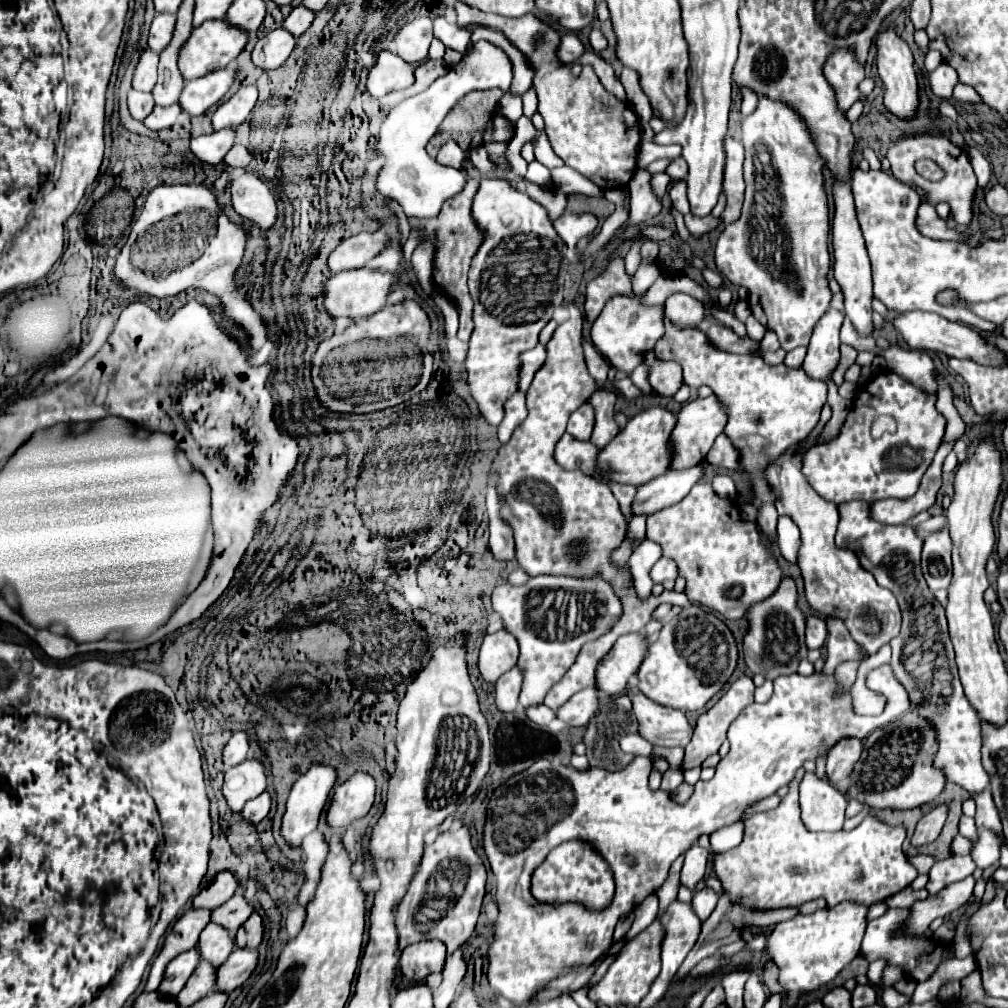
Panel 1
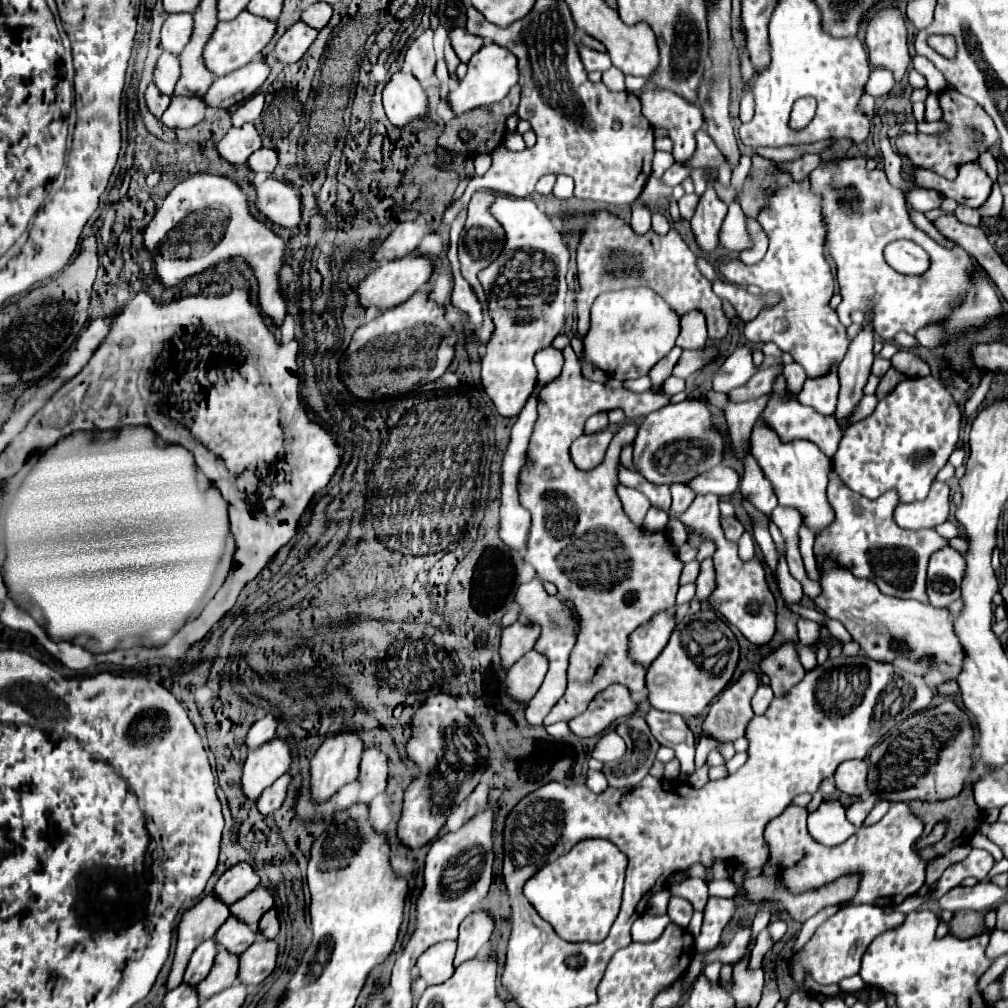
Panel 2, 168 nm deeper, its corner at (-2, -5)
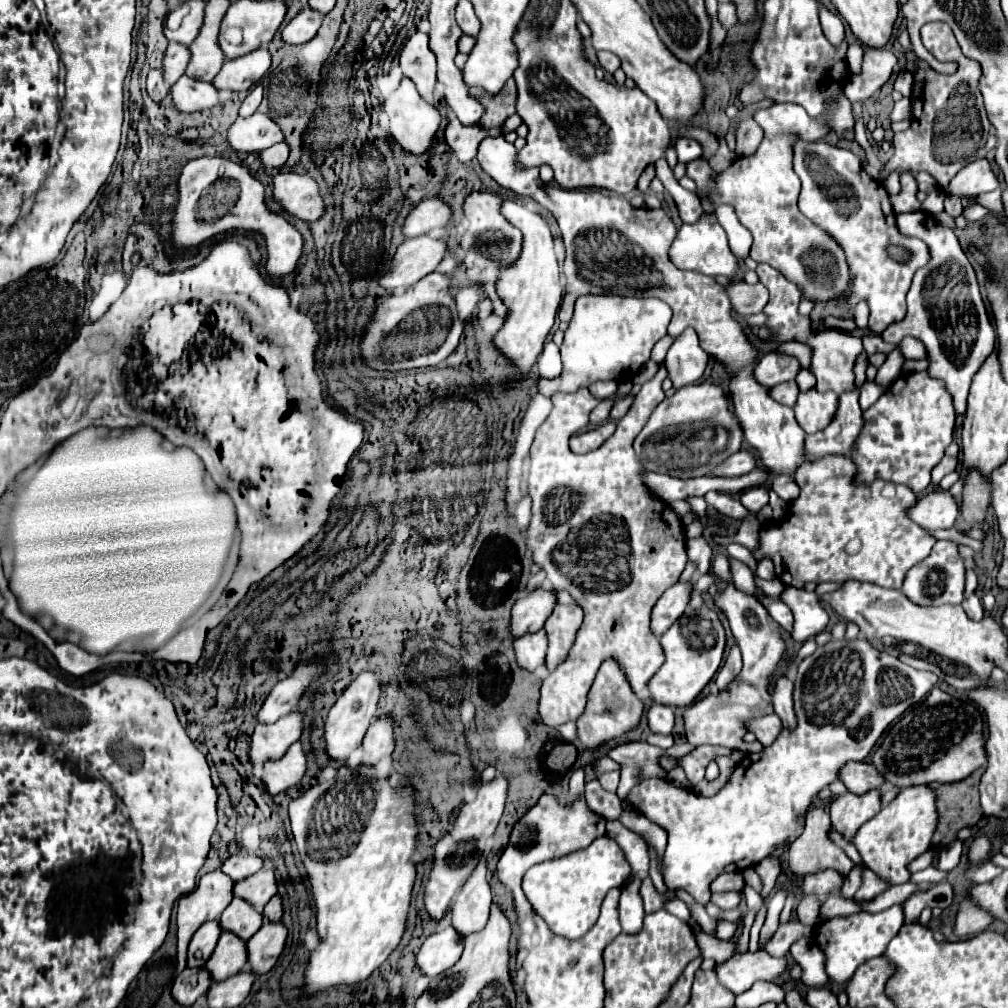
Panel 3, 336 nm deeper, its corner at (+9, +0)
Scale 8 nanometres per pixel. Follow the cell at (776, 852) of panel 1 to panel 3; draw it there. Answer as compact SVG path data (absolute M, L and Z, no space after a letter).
M909 786L889 802L873 820L865 822L855 834L857 846L865 866L885 878L889 884L905 884L909 880L907 864L931 848L931 838L937 828L937 798L931 786Z

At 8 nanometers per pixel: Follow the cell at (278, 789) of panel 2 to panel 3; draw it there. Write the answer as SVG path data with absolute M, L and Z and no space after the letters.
M297 740L279 760L267 760L263 784L269 794L279 794L301 782L307 770L307 756L303 750L303 742Z

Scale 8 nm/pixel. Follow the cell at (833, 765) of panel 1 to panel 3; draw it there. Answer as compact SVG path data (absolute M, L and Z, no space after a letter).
M847 762L841 768L841 780L853 794L865 794L885 782L885 778L869 762Z

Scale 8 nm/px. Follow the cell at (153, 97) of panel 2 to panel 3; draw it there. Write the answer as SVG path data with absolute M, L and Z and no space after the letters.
M151 70L149 72L149 76L147 76L147 92L155 102L161 102L167 96L169 86L165 84L165 80L161 76L161 70Z

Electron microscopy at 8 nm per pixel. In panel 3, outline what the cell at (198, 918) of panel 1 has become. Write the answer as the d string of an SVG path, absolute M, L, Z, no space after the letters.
M213 870L205 876L201 876L197 888L189 894L185 894L179 900L179 908L177 908L177 970L181 972L187 966L187 946L191 936L197 932L197 928L207 922L207 920L215 920L221 916L221 912L229 906L229 902L233 900L233 880L229 880L229 876L225 876L221 870Z

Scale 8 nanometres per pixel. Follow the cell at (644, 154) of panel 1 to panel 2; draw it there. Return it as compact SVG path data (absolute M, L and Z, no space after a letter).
M646 89L638 97L642 103L642 114L644 117L648 117L652 127L668 131L668 137L674 143L674 149L672 149L674 159L677 162L685 162L691 158L696 149L696 133L694 131L702 129L702 125L704 125L704 115L702 115L700 107L684 101L682 97L678 97L672 91L662 92L659 89Z

